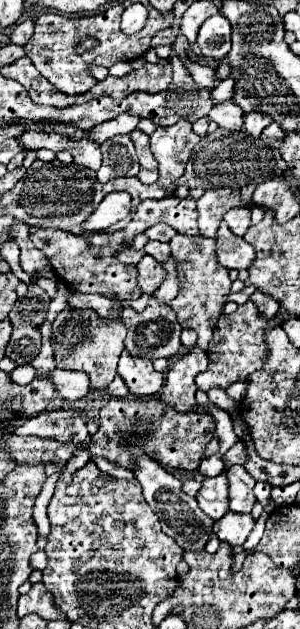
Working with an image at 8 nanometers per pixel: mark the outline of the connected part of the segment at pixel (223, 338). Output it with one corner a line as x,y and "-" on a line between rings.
246,301
244,305
240,305
232,315
220,315
216,329
214,329
214,337
208,345
208,359
210,359
208,371
204,371
196,377
198,389
200,391
210,391
212,387
228,389
232,383
246,381
250,373
262,369
266,355
268,355
266,331
270,331
272,327
278,327
282,323
284,323
284,319
280,315
276,315
274,321
264,319
252,301

